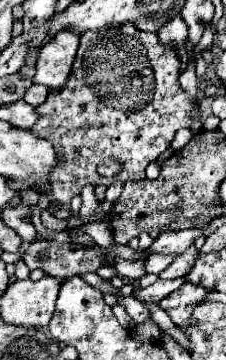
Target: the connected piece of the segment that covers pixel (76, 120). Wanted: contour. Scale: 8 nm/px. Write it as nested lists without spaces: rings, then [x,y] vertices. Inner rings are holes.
[[[124,23],[120,27],[98,33],[86,31],[80,37],[80,47],[64,91],[58,89],[48,93],[48,99],[36,107],[40,119],[32,127],[34,135],[50,139],[56,151],[62,155],[50,175],[50,195],[56,205],[68,205],[70,199],[78,195],[86,185],[110,185],[114,181],[126,183],[146,177],[144,169],[148,163],[156,161],[158,155],[170,147],[174,133],[182,127],[190,127],[198,115],[198,103],[180,87],[178,77],[180,59],[176,51],[162,47],[156,33],[138,31],[132,23]],[[106,159],[116,159],[122,163],[114,177],[102,177],[96,173],[96,167]]]

